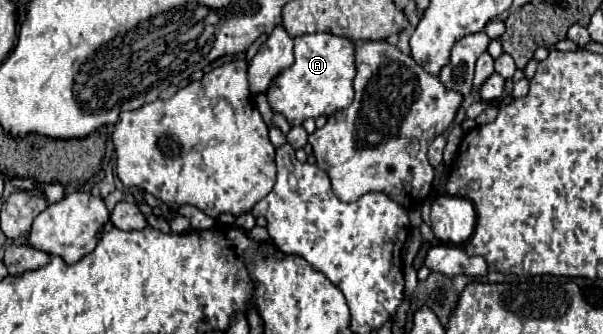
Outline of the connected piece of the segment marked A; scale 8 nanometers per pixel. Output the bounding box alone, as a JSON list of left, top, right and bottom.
[268,32,356,126]

